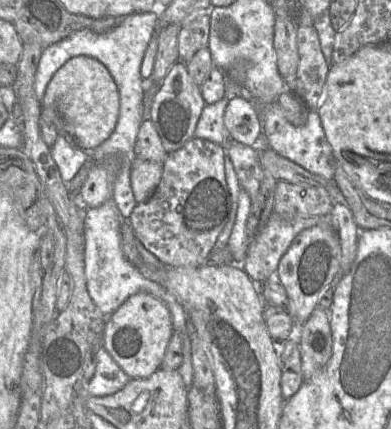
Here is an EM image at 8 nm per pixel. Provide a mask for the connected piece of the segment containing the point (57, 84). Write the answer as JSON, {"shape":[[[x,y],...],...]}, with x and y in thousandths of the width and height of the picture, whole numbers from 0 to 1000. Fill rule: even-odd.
{"shape":[[[205,128],[176,138],[120,198],[107,249],[136,254],[161,291],[161,310],[194,340],[235,352],[271,329],[299,291],[307,224],[271,154],[253,140]]]}

